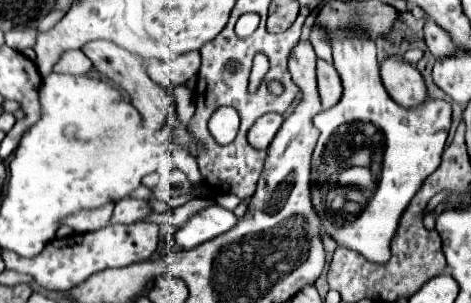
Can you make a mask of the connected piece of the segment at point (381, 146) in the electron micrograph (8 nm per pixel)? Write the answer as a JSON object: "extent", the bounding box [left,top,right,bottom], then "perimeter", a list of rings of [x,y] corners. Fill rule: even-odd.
{"extent":[311,32,451,264],"perimeter":[[[355,32],[333,34],[331,48],[333,48],[333,64],[335,64],[335,70],[339,72],[339,78],[343,84],[343,96],[333,108],[321,110],[317,116],[313,116],[313,126],[319,130],[319,140],[317,140],[317,146],[313,150],[313,158],[311,158],[311,180],[313,180],[313,184],[317,184],[317,180],[319,180],[319,166],[323,164],[323,152],[327,150],[331,138],[343,138],[347,148],[349,146],[365,146],[371,152],[375,186],[373,186],[373,190],[355,190],[357,196],[345,196],[347,198],[345,206],[333,214],[327,212],[327,206],[323,200],[325,194],[321,190],[313,190],[311,200],[313,200],[315,212],[321,220],[321,228],[337,242],[337,246],[345,246],[349,250],[355,250],[355,252],[363,254],[373,264],[387,264],[391,258],[391,242],[393,242],[393,236],[397,234],[399,220],[401,220],[405,208],[409,206],[413,196],[421,190],[425,178],[429,174],[433,174],[441,164],[443,146],[445,146],[449,126],[451,126],[451,106],[445,100],[431,100],[431,98],[427,102],[423,102],[419,108],[411,108],[411,110],[405,110],[399,104],[395,104],[391,100],[391,96],[387,94],[387,90],[381,82],[381,76],[379,76],[375,42],[371,38],[367,38],[365,34],[355,34]],[[353,198],[359,200],[359,212],[351,212]]]}

